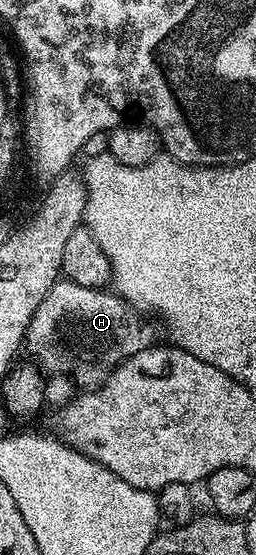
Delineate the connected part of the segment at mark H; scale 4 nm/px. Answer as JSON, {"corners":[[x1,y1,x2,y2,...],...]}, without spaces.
{"corners":[[58,280,53,283,51,292,47,292,43,304,39,304,25,333,24,345,27,350,29,346,33,353,32,361,40,364,46,371,68,372,73,366,73,358,69,355,68,340,61,338,61,326,73,326,73,338,81,342,83,349,105,350,109,364,117,364,135,356,135,352,154,345,153,326,141,318,144,317,128,302,108,289,83,287,68,280]]}

